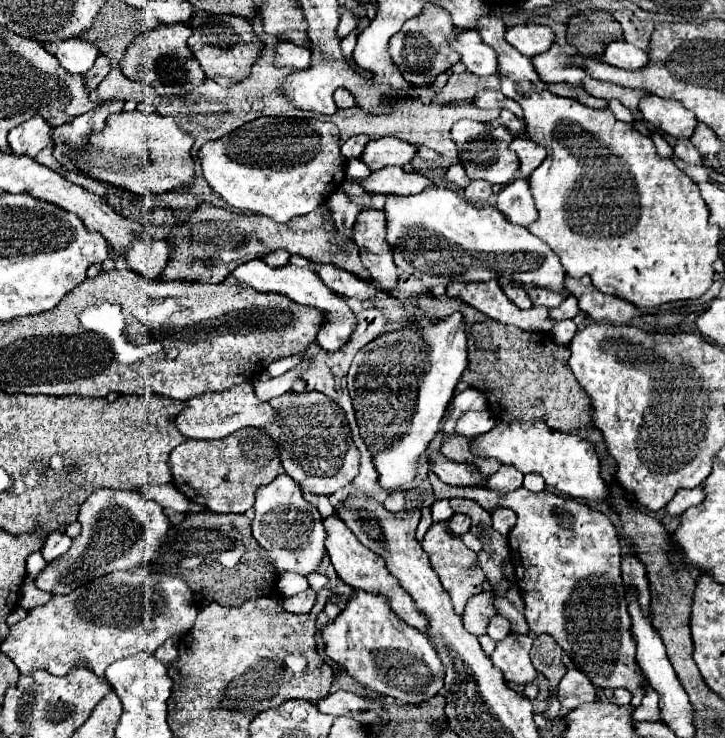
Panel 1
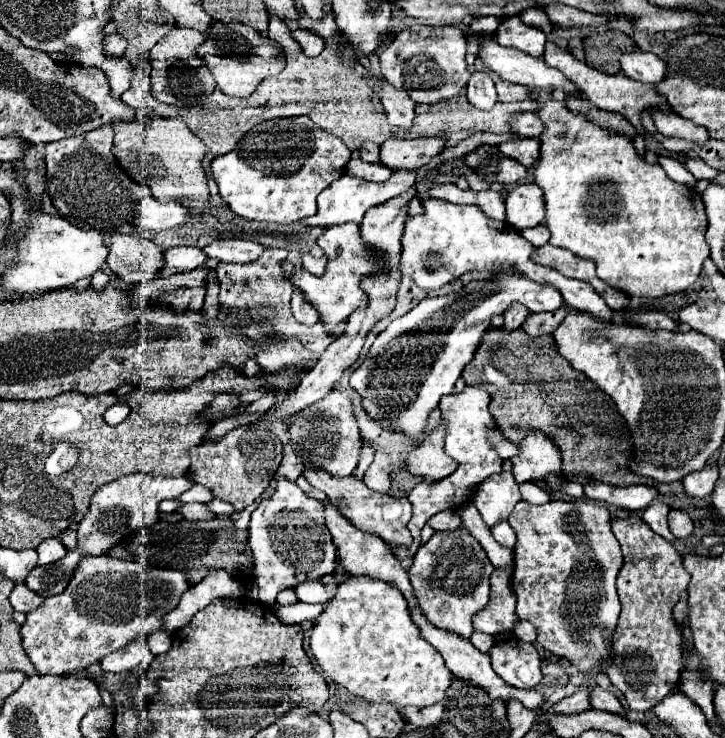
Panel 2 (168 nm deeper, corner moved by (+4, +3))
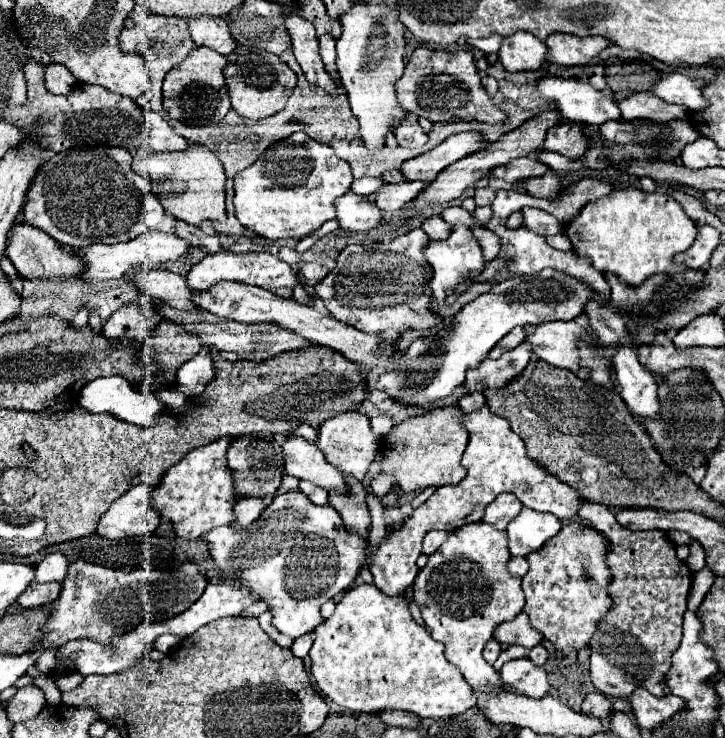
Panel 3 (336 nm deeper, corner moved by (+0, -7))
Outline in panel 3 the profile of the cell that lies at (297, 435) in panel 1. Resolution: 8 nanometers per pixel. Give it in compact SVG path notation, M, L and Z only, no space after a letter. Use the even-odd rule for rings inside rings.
M343 412L343 414L323 422L323 426L319 428L317 446L325 454L325 460L331 466L355 476L357 480L363 480L369 464L375 460L375 454L379 450L379 440L373 434L371 422L363 412Z

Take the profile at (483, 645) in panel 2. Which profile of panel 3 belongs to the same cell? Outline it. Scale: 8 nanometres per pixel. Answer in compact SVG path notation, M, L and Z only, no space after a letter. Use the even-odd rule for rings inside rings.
M489 640L487 646L485 646L485 650L483 650L483 658L485 658L489 664L493 664L493 662L497 660L497 656L499 656L501 650L503 650L503 646L501 646L497 640Z

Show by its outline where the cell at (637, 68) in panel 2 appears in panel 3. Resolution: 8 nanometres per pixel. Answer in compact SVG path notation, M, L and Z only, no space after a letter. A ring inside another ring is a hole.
M669 74L663 76L651 92L655 92L661 100L671 104L681 104L691 112L701 112L707 108L707 100L703 96L703 86L707 82L701 78L689 78L685 74Z

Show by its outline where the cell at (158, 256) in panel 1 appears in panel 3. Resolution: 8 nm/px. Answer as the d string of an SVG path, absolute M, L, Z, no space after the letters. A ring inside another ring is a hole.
M229 250L217 252L217 254L207 254L199 264L195 264L189 274L187 274L187 284L197 290L197 292L207 292L213 284L229 280L229 282L243 282L251 286L261 286L265 290L271 290L273 294L281 298L291 298L293 296L293 286L299 284L299 274L293 270L287 262L279 260L277 256L269 252L249 252L249 254L233 254Z

